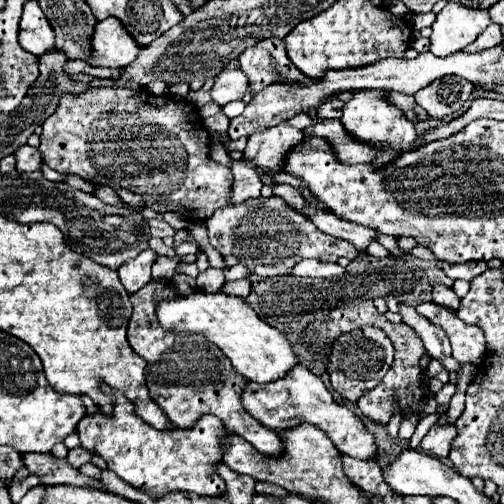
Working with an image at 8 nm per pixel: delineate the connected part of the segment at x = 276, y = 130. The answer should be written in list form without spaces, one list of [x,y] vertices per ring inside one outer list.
[[[280,122],[274,128],[254,132],[244,148],[244,158],[254,162],[266,176],[284,172],[286,154],[302,142],[304,134],[292,128],[288,122]]]

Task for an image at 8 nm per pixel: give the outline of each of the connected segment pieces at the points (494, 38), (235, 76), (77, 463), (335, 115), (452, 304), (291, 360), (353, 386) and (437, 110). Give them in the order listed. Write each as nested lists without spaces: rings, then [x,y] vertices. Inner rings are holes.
[[[490,24],[468,48],[464,48],[466,52],[482,52],[486,48],[498,46],[500,44],[500,28],[496,28],[494,24]]]
[[[222,70],[216,76],[216,84],[210,90],[212,102],[224,106],[232,100],[242,100],[248,92],[248,78],[240,70]]]
[[[78,446],[78,448],[70,450],[70,454],[68,454],[68,462],[70,462],[74,468],[80,468],[82,464],[86,464],[86,462],[90,462],[90,460],[92,460],[92,454],[90,454],[84,446]]]
[[[332,96],[332,100],[326,100],[326,102],[318,108],[316,116],[318,116],[320,120],[340,120],[342,106],[344,106],[344,102],[338,100],[338,96]]]
[[[436,284],[436,286],[434,286],[432,302],[434,302],[434,304],[440,304],[440,306],[448,306],[452,312],[456,312],[456,310],[458,310],[458,304],[460,304],[460,298],[452,292],[452,288],[442,286],[442,284]]]
[[[194,292],[186,298],[162,300],[156,308],[156,316],[160,324],[168,330],[204,334],[212,344],[224,350],[226,356],[232,360],[232,366],[252,382],[268,384],[280,380],[298,364],[296,352],[286,334],[262,322],[242,298],[226,296],[222,292]]]
[[[366,326],[366,328],[354,330],[354,332],[346,332],[336,338],[336,342],[332,344],[332,350],[330,350],[328,374],[330,374],[332,388],[344,400],[358,402],[358,398],[364,396],[364,392],[374,388],[384,378],[384,374],[388,372],[392,362],[394,362],[394,346],[380,328]]]
[[[444,76],[416,92],[414,98],[432,118],[446,118],[464,106],[472,90],[474,84],[468,80],[460,76]]]

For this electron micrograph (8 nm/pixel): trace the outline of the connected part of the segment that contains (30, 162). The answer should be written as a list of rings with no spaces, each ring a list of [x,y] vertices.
[[[28,144],[24,148],[20,148],[20,152],[16,152],[16,160],[18,160],[16,168],[20,172],[36,172],[42,168],[42,156],[40,156],[38,148],[32,148]]]

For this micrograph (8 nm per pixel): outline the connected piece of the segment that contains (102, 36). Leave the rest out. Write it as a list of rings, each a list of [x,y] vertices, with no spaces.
[[[106,18],[96,24],[92,36],[92,66],[126,68],[138,52],[140,46],[126,34],[120,20]]]

